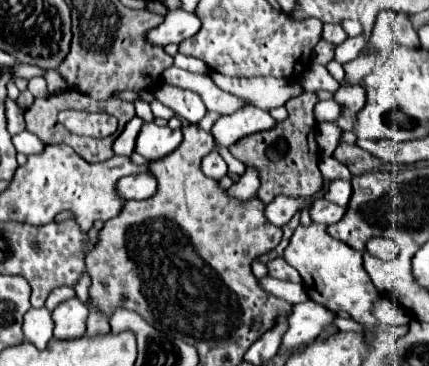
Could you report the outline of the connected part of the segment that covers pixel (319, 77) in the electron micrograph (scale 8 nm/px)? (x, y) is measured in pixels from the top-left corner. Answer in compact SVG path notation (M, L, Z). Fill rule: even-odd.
M312 63L312 65L304 72L301 84L305 91L316 93L319 90L334 93L340 87L328 72L326 66Z

